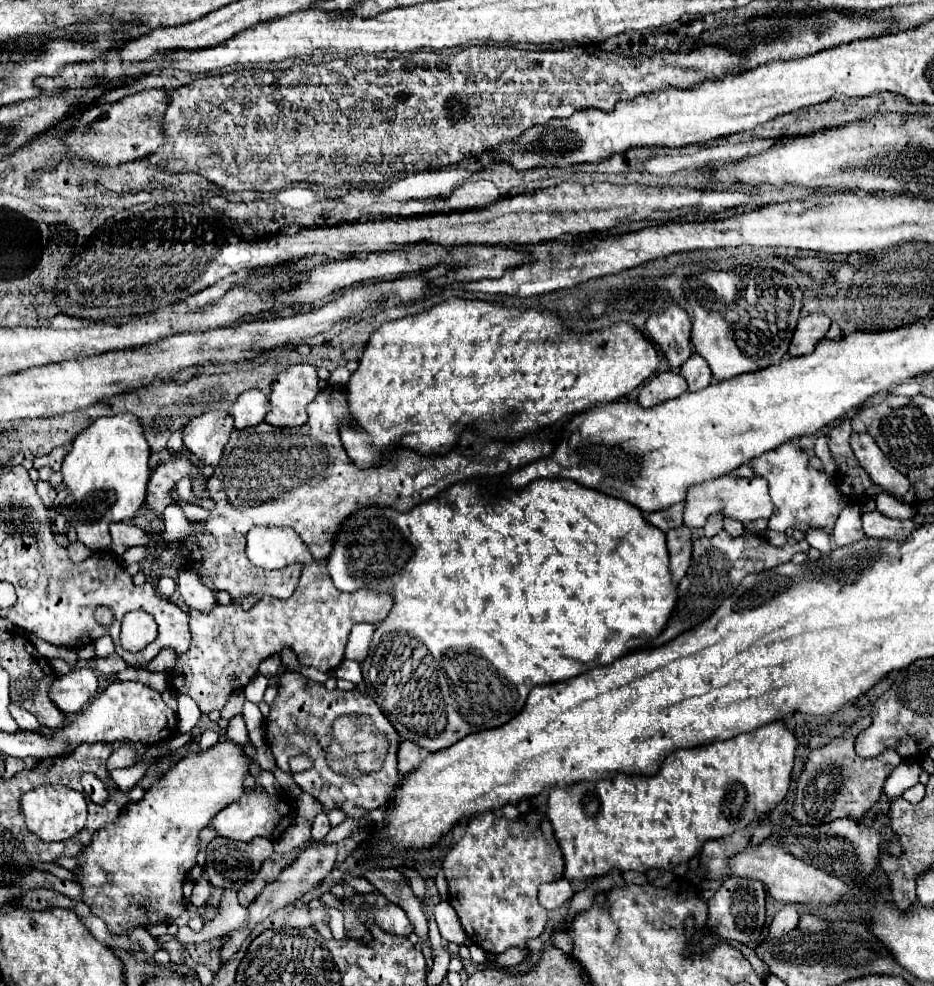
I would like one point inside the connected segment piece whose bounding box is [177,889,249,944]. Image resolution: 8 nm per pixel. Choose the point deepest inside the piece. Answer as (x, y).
(230, 916)

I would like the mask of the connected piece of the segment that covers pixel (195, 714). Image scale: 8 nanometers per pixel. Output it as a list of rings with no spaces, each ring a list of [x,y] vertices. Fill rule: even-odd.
[[[175,692],[175,694],[177,694],[177,704],[179,704],[179,708],[177,708],[177,720],[179,720],[177,730],[181,734],[185,734],[185,732],[189,732],[191,728],[197,726],[201,710],[197,708],[197,704],[191,696],[185,696],[181,692]]]

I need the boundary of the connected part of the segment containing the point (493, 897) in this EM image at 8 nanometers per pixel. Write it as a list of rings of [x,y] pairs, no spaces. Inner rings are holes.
[[[533,808],[517,820],[507,820],[501,812],[485,812],[477,814],[469,826],[465,836],[451,848],[451,852],[443,860],[443,870],[449,884],[449,902],[455,908],[467,938],[481,946],[487,954],[501,954],[509,948],[519,948],[529,954],[527,942],[539,936],[547,922],[547,910],[543,910],[537,902],[537,890],[543,882],[559,880],[565,872],[563,854],[553,836],[553,826],[543,810]]]

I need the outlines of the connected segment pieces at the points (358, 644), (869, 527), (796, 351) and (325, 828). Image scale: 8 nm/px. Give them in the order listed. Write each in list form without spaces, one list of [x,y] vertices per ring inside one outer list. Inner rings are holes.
[[[355,624],[353,630],[351,630],[347,648],[345,648],[345,658],[363,662],[365,656],[367,656],[367,650],[369,650],[369,642],[371,642],[373,632],[375,632],[375,626],[373,624]]]
[[[865,512],[862,516],[862,526],[865,534],[869,538],[877,538],[877,540],[895,540],[895,542],[903,542],[907,540],[907,536],[915,530],[913,520],[893,520],[883,516],[881,512]]]
[[[813,312],[813,314],[805,316],[803,320],[799,320],[795,334],[793,334],[793,340],[791,340],[791,346],[789,346],[789,354],[803,356],[803,354],[813,352],[815,344],[821,338],[825,338],[829,326],[831,326],[829,316],[825,316],[821,312]]]
[[[317,814],[317,818],[313,820],[313,840],[315,842],[321,842],[323,836],[331,830],[329,826],[329,818],[325,814]]]

